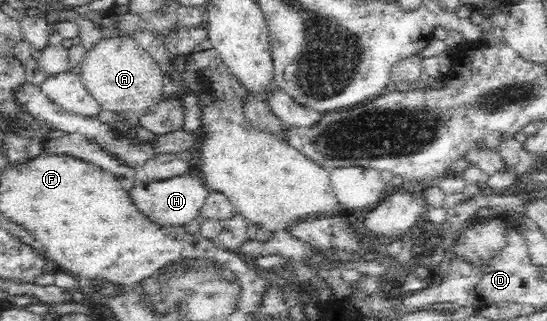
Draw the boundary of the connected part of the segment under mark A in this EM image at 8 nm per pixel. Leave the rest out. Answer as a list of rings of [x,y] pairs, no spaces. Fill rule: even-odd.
[[[107,34],[100,43],[85,53],[77,70],[80,71],[84,87],[100,103],[102,109],[120,114],[132,123],[137,123],[150,107],[166,99],[166,72],[162,71],[162,66],[156,63],[154,57],[137,40],[132,39],[131,34]]]

